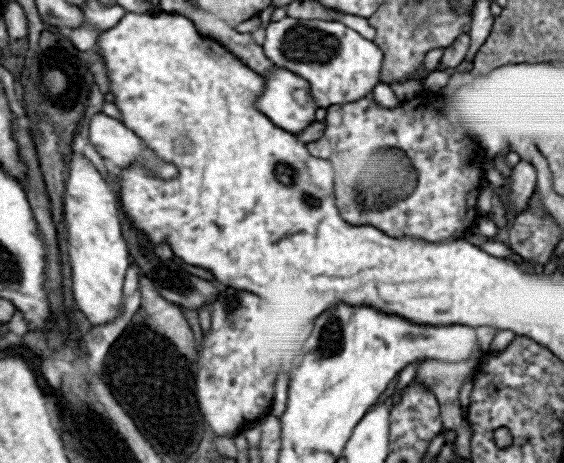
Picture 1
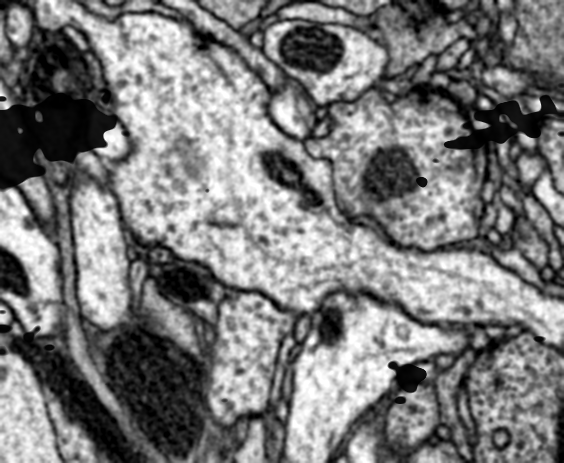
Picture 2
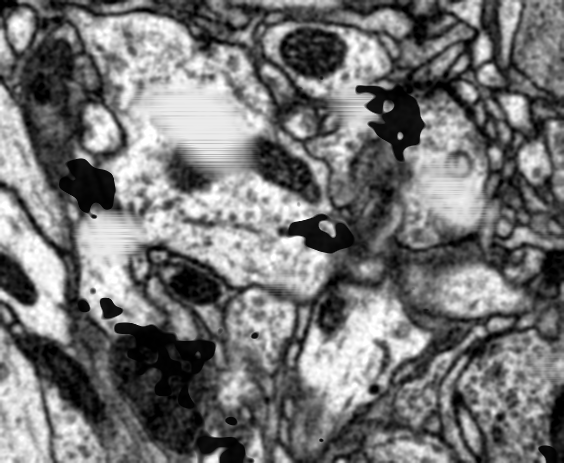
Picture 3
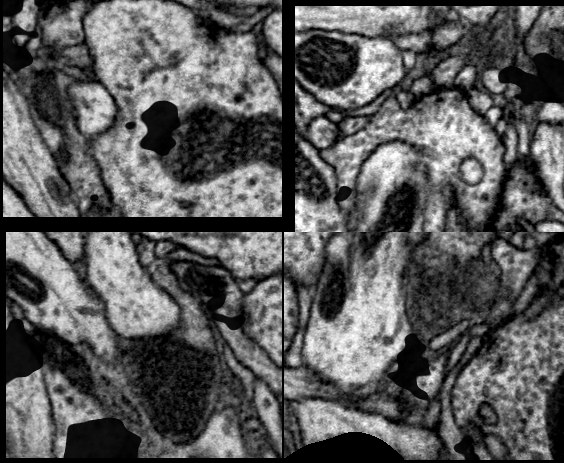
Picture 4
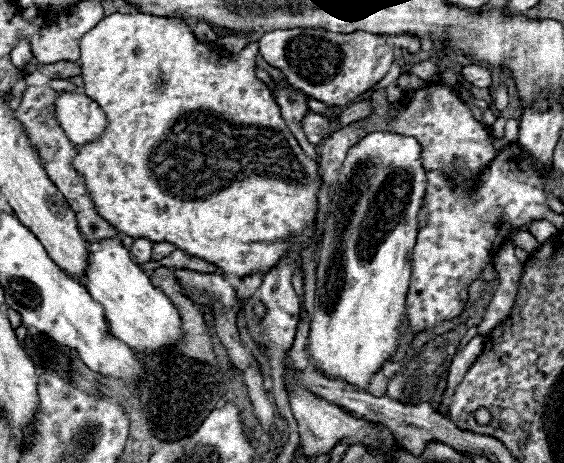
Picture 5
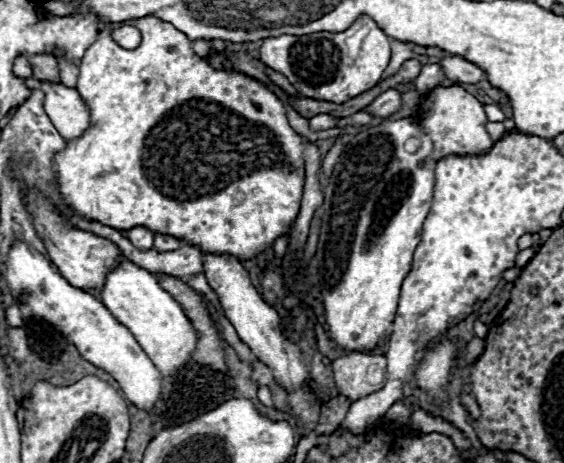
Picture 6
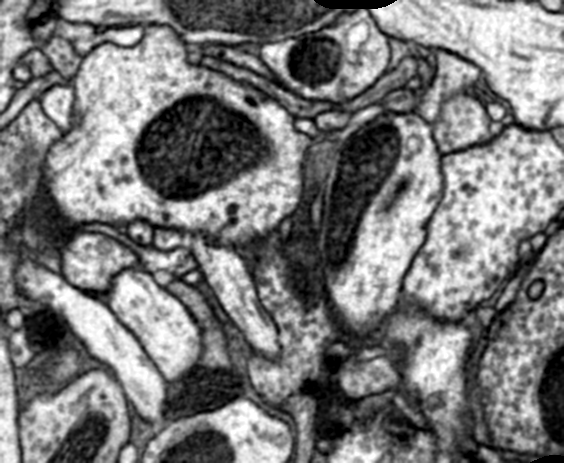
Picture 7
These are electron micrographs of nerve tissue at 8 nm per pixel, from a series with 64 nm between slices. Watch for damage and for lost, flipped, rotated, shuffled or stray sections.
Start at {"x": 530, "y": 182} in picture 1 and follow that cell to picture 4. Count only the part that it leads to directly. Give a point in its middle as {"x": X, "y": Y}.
{"x": 548, "y": 153}

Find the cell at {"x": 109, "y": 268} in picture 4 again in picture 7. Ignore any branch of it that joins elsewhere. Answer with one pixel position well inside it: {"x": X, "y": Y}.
{"x": 170, "y": 335}

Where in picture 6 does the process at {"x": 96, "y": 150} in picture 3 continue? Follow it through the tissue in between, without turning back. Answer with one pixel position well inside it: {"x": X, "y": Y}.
{"x": 64, "y": 106}

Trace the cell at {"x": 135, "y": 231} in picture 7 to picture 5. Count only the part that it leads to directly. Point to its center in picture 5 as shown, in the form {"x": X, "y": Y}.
{"x": 142, "y": 251}

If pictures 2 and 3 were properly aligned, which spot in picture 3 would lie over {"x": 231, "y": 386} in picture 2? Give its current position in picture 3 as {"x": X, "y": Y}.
{"x": 231, "y": 386}

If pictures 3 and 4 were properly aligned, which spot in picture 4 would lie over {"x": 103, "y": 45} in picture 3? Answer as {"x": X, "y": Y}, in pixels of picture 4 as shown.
{"x": 106, "y": 30}

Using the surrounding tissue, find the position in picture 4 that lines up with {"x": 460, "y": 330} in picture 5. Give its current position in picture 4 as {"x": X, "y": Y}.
{"x": 461, "y": 326}

